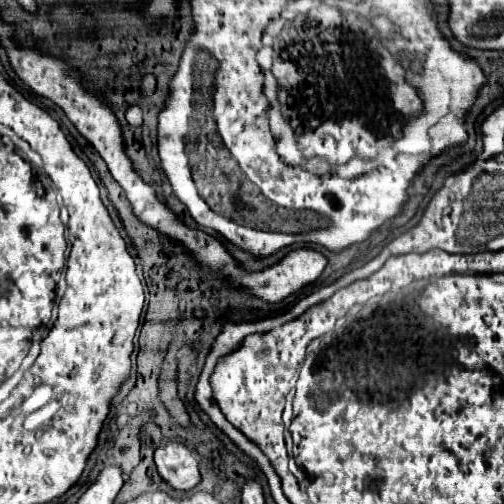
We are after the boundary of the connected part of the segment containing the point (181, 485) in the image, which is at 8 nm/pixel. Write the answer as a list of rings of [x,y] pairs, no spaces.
[[[169,442],[155,450],[159,476],[177,492],[189,492],[201,482],[199,464],[189,448],[179,442]]]

